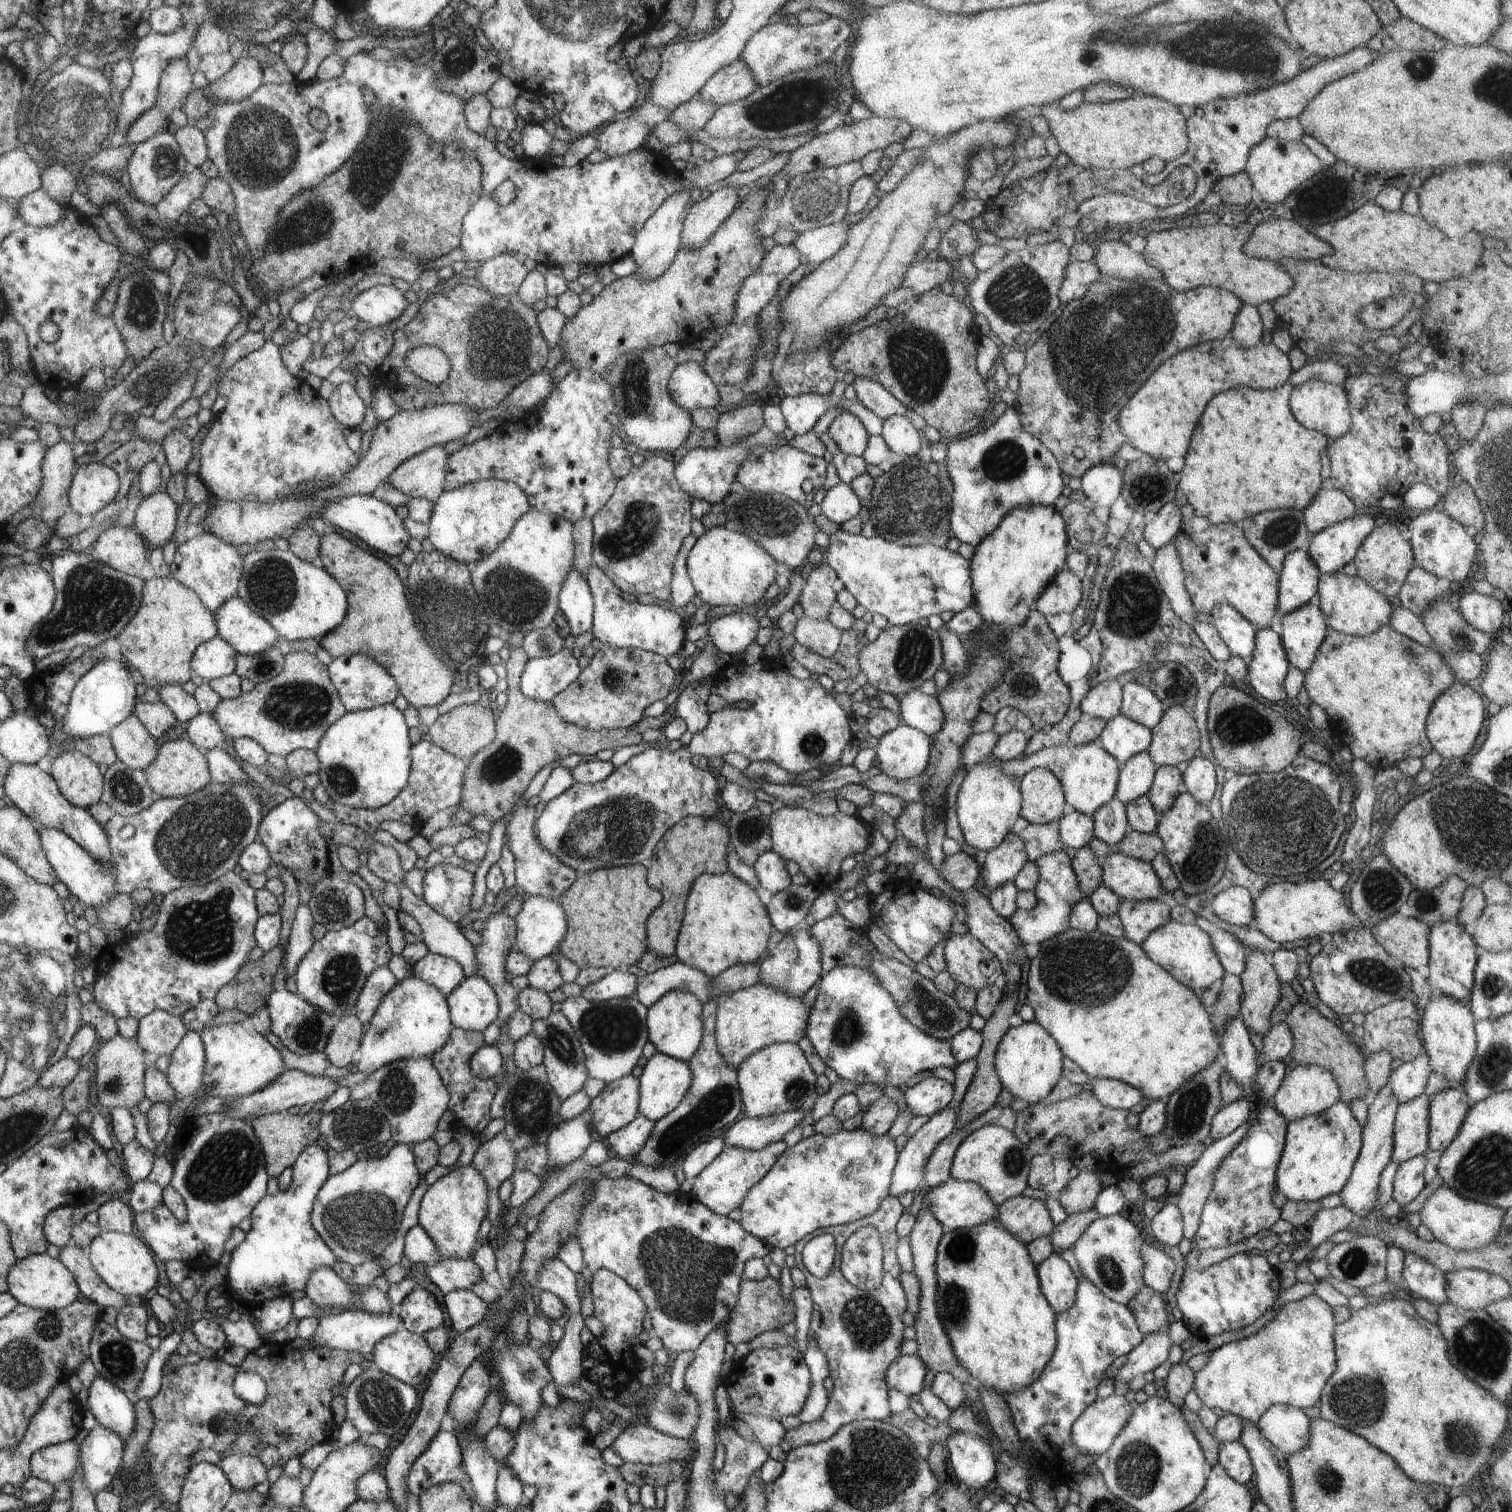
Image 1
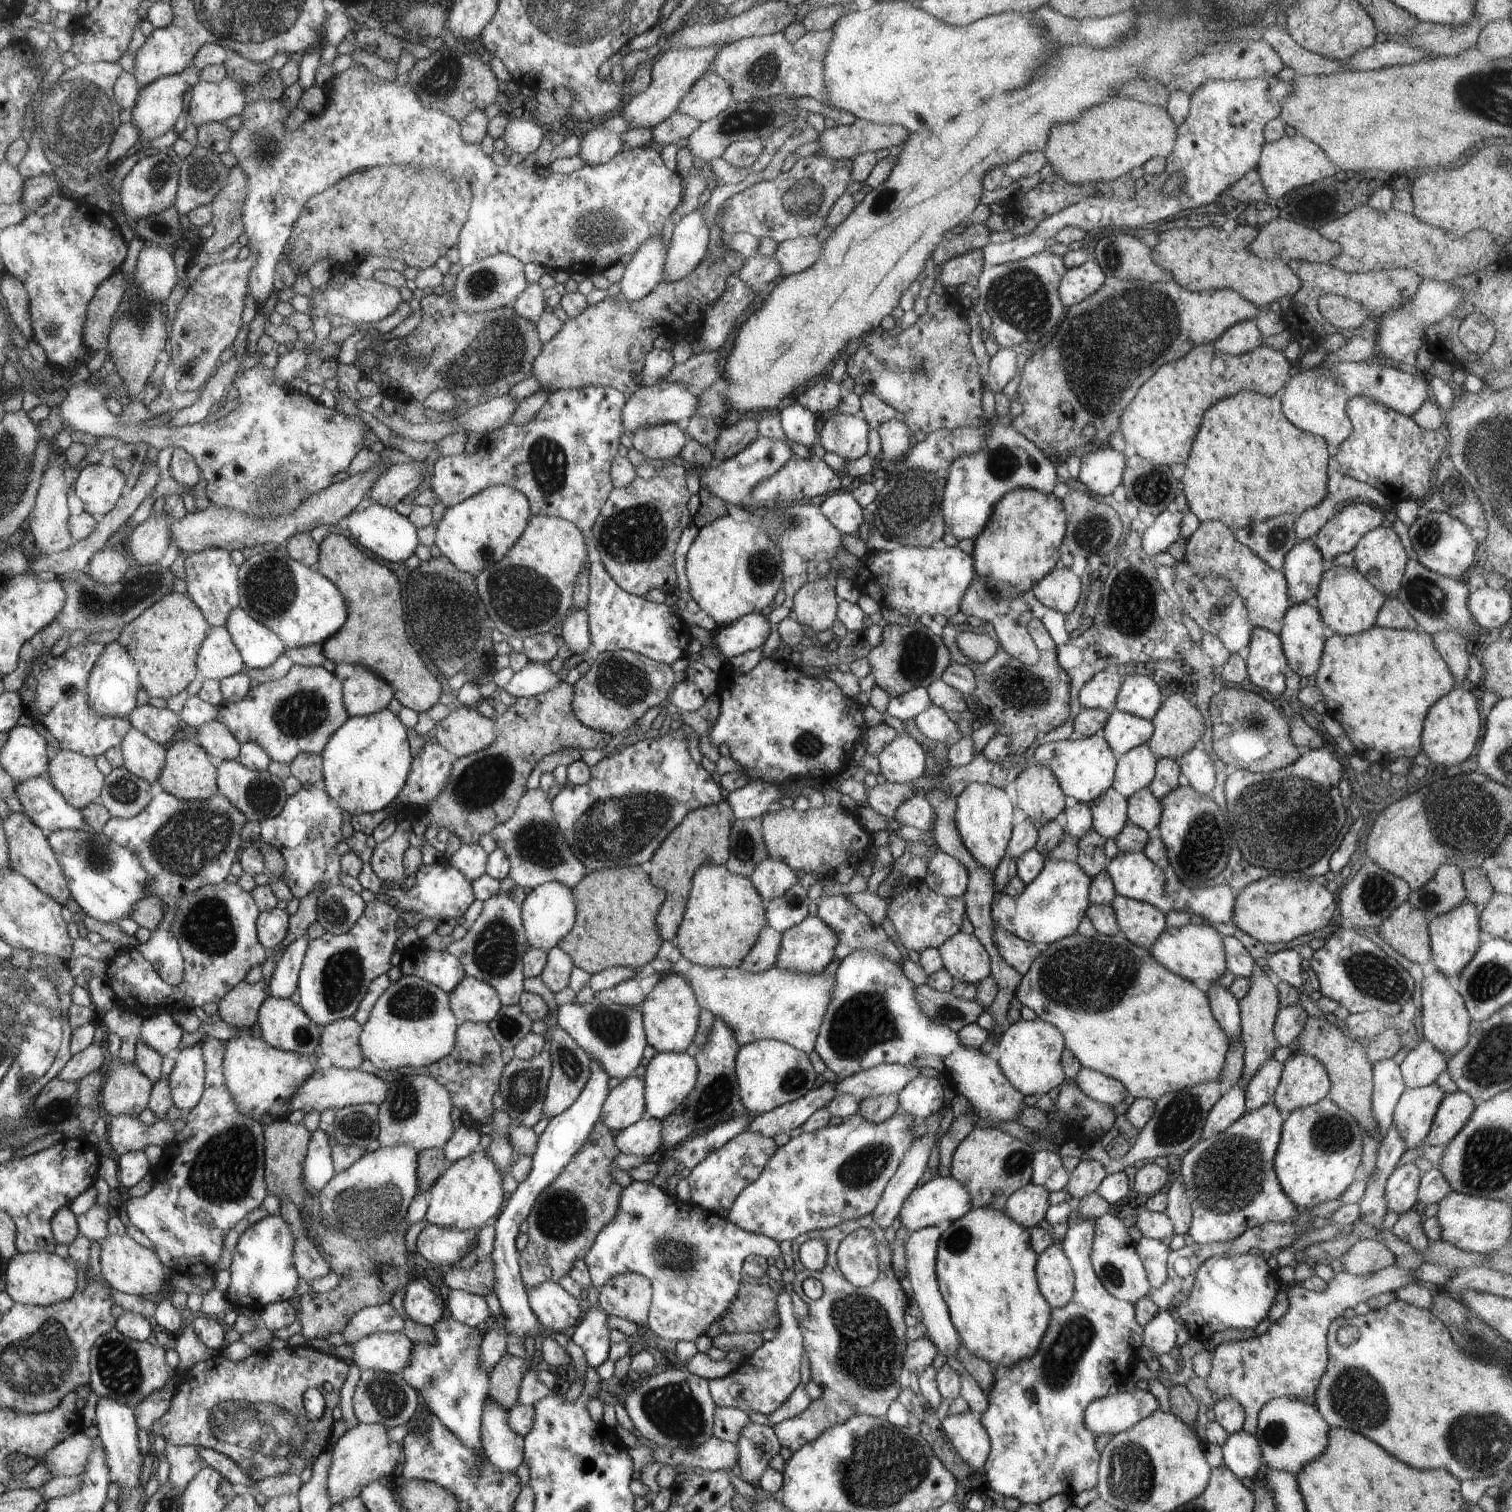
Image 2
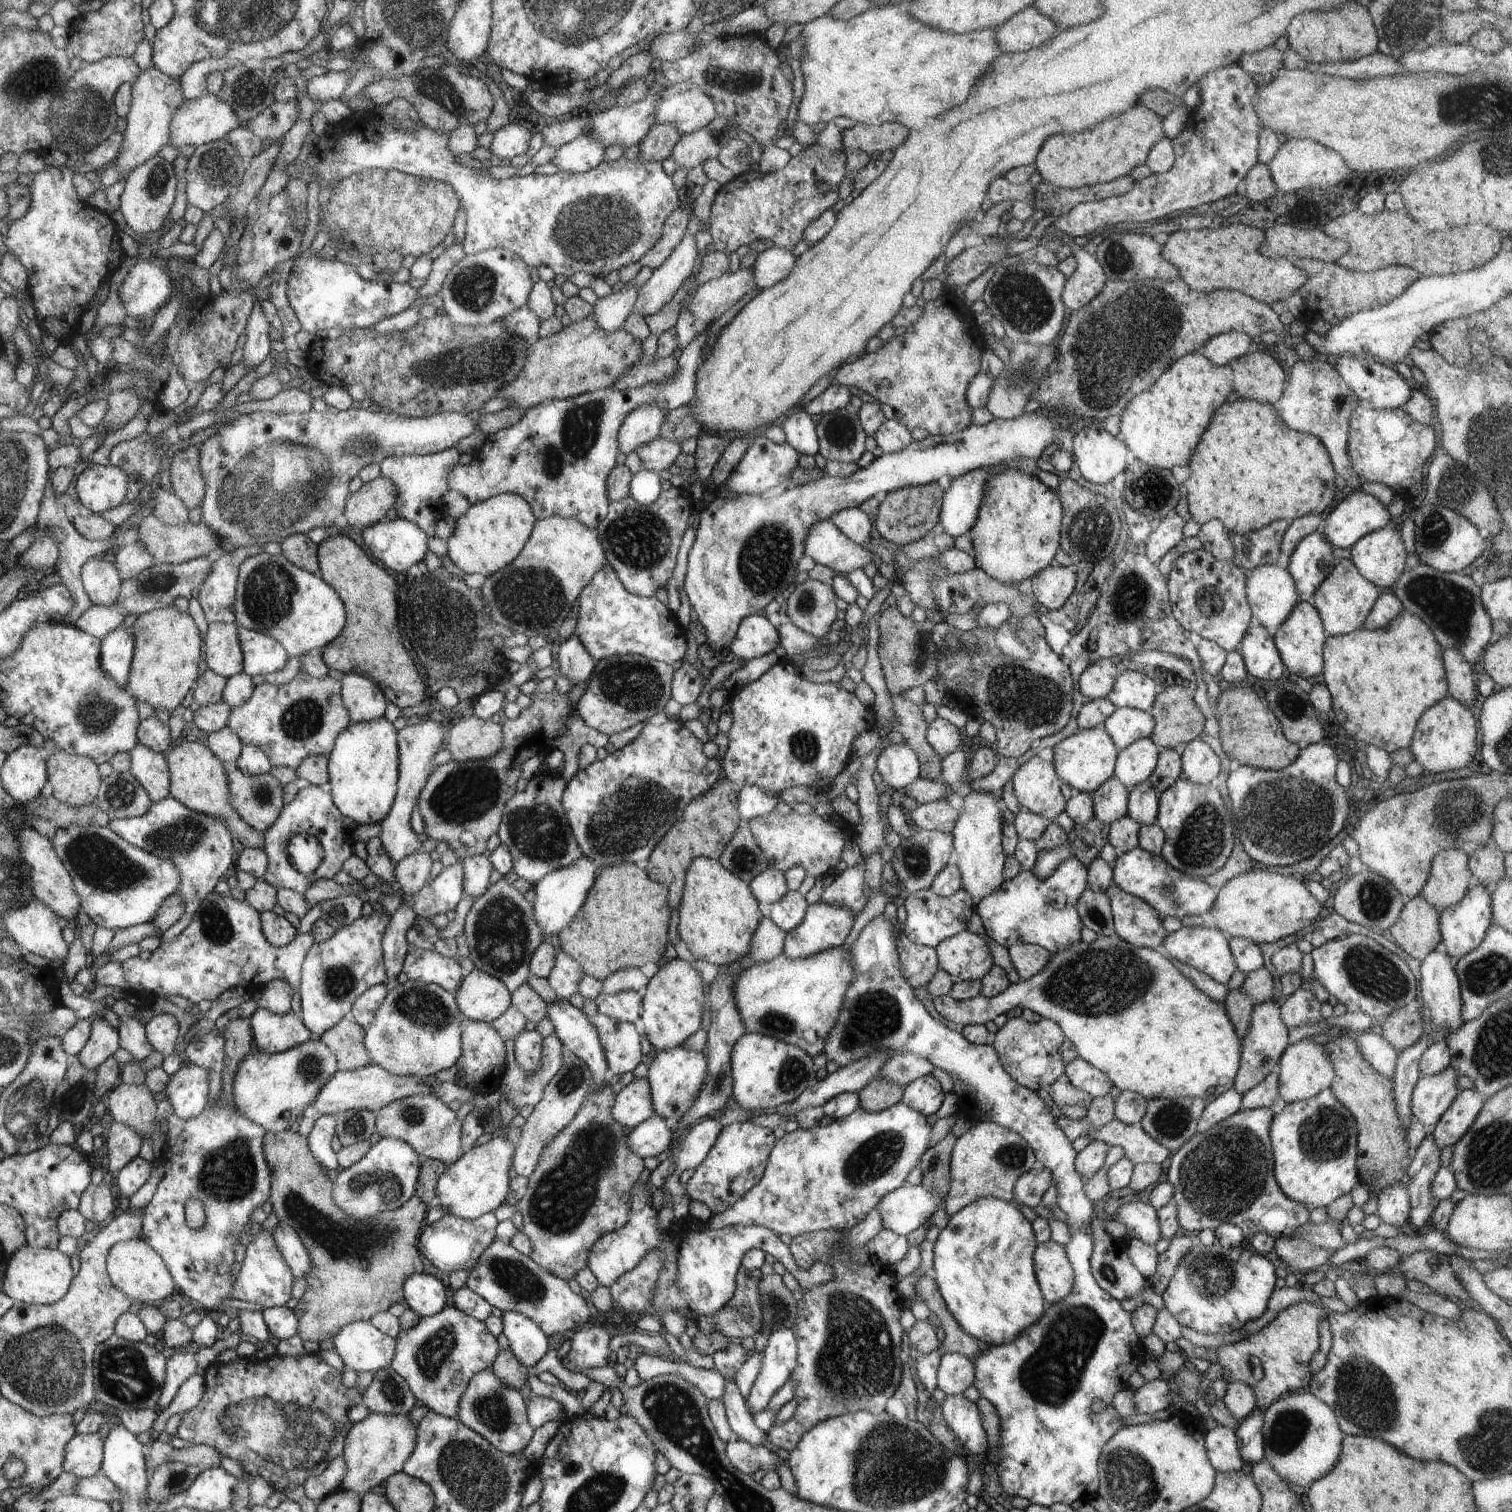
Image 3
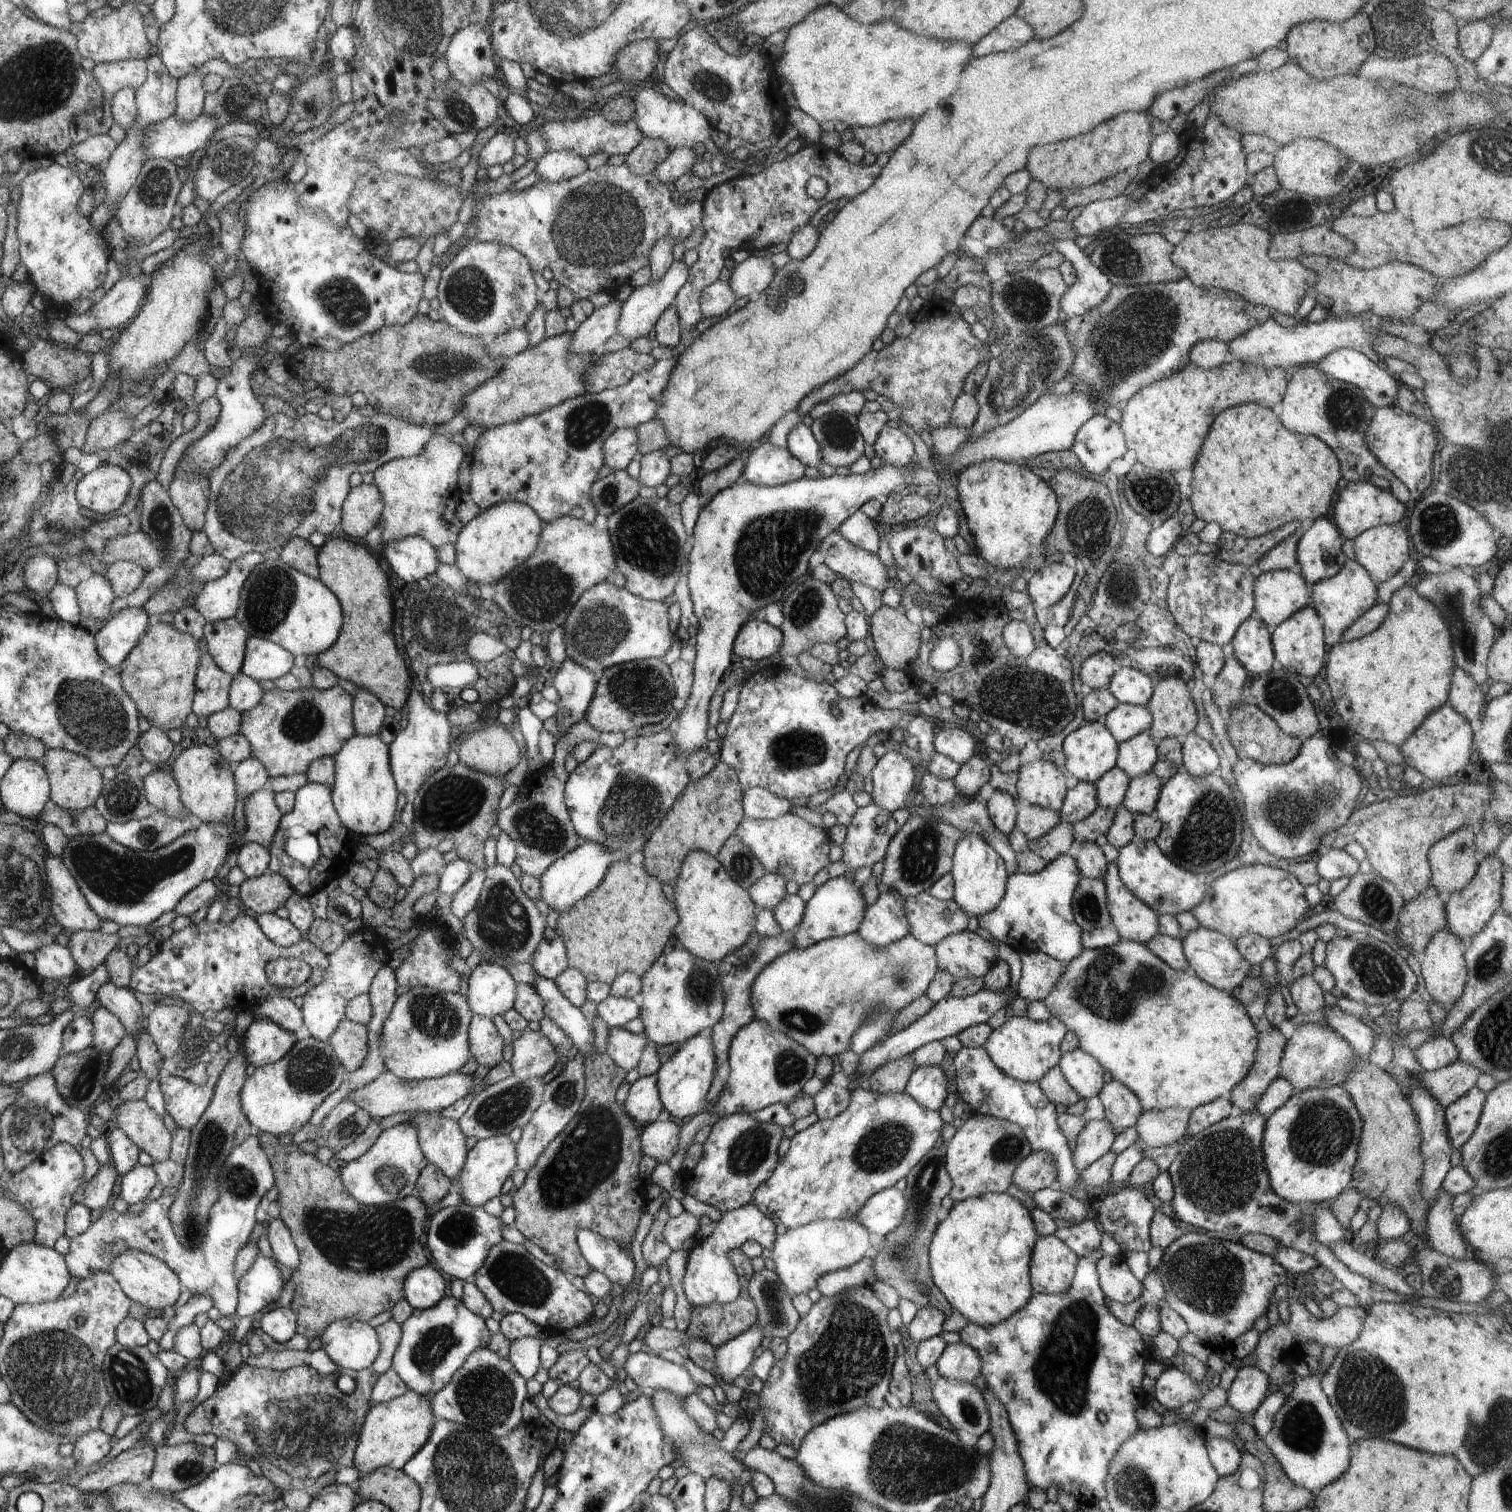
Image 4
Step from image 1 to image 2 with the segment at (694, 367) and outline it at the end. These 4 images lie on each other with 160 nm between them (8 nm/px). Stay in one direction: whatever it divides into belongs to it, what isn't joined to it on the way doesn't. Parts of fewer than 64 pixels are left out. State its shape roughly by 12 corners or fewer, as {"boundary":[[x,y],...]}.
{"boundary":[[656,382],[627,396],[625,434],[694,416],[684,385]]}

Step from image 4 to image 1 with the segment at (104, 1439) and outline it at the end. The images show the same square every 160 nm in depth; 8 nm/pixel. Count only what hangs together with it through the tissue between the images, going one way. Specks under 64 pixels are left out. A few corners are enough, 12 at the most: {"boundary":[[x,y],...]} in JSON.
{"boundary":[[75,1439],[37,1450],[30,1474],[55,1485],[79,1468]]}

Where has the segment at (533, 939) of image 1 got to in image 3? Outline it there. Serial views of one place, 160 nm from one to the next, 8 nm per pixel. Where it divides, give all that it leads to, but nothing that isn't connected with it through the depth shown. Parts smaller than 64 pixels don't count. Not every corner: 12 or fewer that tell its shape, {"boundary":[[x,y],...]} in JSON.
{"boundary":[[583,856],[534,885],[547,939],[572,922],[596,883]]}

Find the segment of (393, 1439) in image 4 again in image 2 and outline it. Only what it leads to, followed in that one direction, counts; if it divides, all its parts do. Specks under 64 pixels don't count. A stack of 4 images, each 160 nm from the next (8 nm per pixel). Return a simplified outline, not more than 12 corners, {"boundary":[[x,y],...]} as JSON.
{"boundary":[[359,1422],[331,1452],[332,1504],[394,1475],[403,1447]]}

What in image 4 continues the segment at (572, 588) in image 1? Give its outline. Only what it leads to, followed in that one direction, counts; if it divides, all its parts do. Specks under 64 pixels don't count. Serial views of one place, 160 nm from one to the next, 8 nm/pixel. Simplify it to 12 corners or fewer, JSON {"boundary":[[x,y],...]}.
{"boundary":[[566,658],[554,678],[562,729],[585,718],[597,678]]}

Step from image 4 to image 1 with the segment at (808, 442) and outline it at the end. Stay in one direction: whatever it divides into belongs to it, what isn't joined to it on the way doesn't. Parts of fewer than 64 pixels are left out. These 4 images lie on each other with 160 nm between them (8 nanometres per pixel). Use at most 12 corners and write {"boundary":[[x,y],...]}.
{"boundary":[[817,394],[779,404],[795,435],[812,431],[837,400]]}

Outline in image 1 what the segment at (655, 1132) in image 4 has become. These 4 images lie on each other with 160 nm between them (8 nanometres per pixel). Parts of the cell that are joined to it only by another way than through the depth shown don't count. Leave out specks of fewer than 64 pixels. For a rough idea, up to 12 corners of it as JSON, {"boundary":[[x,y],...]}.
{"boundary":[[640,1114],[605,1137],[613,1156],[627,1160],[646,1148],[655,1122]]}

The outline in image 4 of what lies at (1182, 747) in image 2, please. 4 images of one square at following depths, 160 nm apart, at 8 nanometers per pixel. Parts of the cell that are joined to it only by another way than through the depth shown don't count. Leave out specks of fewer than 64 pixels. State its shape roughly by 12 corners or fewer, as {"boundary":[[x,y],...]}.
{"boundary":[[1180,677],[1160,679],[1145,707],[1157,742],[1186,736],[1199,718]]}

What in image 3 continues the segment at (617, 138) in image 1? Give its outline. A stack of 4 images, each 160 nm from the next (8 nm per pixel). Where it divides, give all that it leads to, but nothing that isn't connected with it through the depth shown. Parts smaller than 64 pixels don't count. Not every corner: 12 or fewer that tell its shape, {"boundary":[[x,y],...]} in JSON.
{"boundary":[[590,134],[558,149],[560,171],[586,173],[604,160],[607,147]]}

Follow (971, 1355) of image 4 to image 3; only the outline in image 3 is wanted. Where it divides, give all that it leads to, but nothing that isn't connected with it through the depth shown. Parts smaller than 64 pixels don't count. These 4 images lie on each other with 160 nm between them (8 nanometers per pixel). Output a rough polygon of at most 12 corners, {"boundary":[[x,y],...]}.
{"boundary":[[964,1354],[941,1356],[937,1387],[948,1396],[973,1385],[975,1367]]}

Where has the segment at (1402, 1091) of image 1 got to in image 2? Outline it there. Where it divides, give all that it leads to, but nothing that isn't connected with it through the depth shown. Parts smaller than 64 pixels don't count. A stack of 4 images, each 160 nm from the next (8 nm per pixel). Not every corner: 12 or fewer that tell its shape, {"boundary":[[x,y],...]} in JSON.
{"boundary":[[1421,1040],[1400,1064],[1407,1089],[1432,1084],[1447,1058]]}

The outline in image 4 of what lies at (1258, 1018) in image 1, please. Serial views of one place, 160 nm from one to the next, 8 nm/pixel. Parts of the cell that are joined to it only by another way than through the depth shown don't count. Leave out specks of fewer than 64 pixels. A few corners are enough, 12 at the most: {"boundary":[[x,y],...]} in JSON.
{"boundary":[[1273,1027],[1258,1034],[1254,1064],[1229,1094],[1254,1111],[1281,1074],[1287,1043]]}

